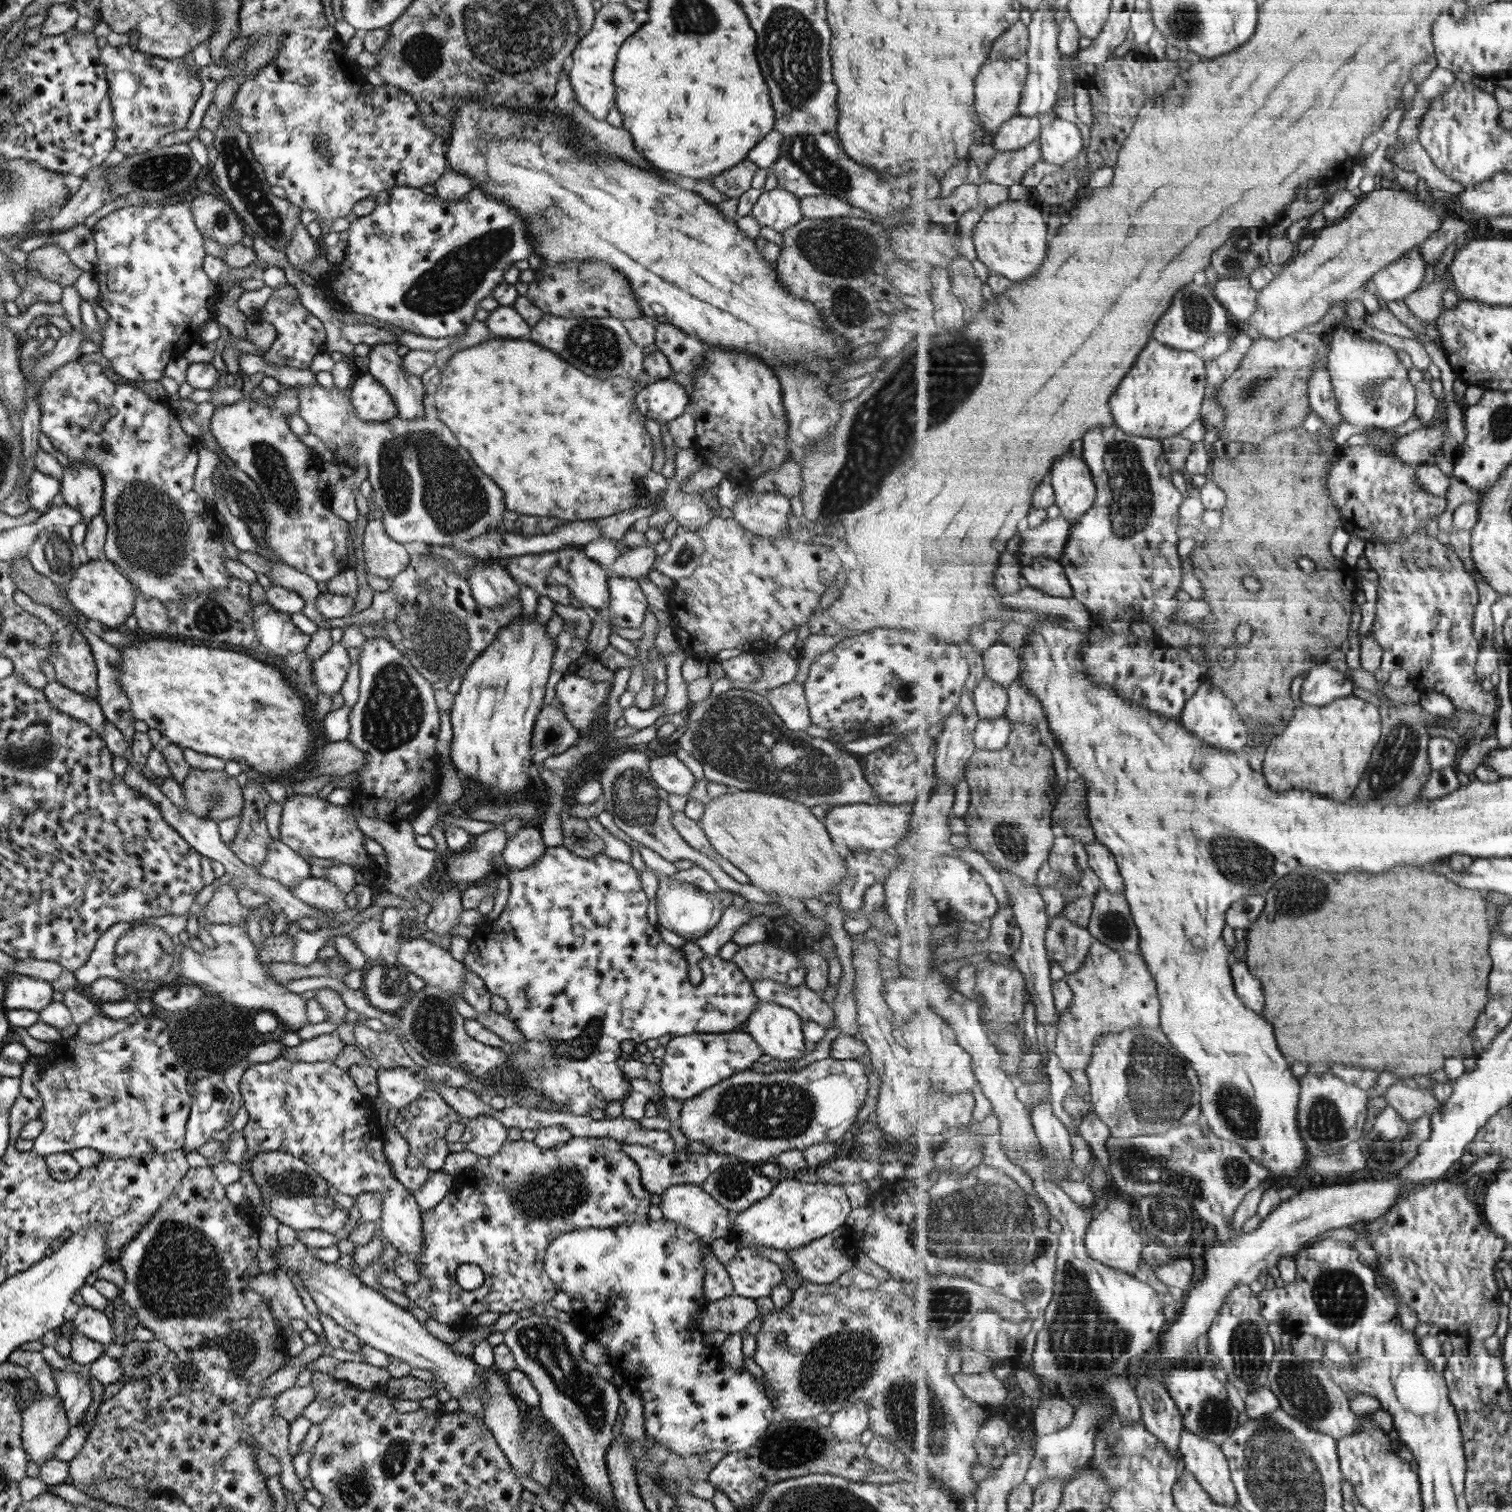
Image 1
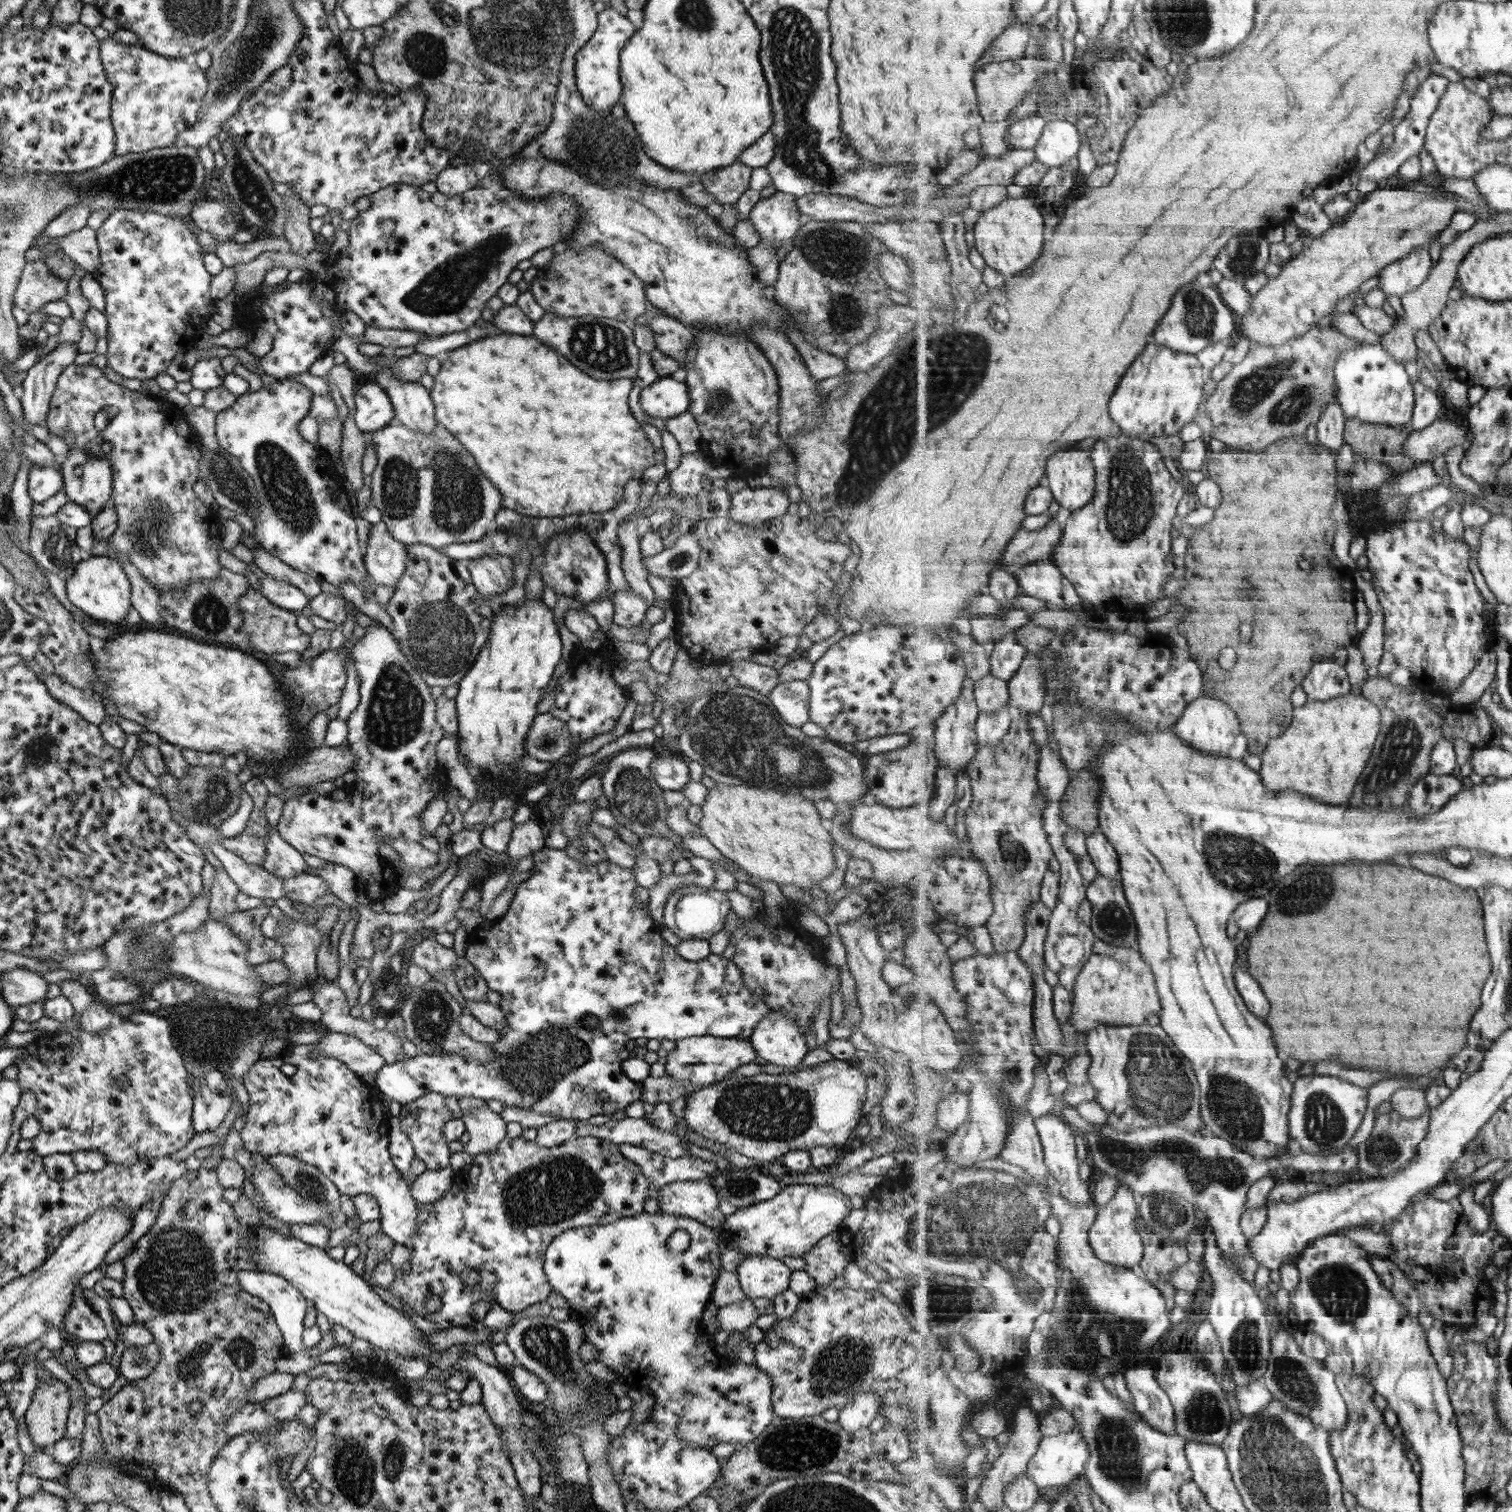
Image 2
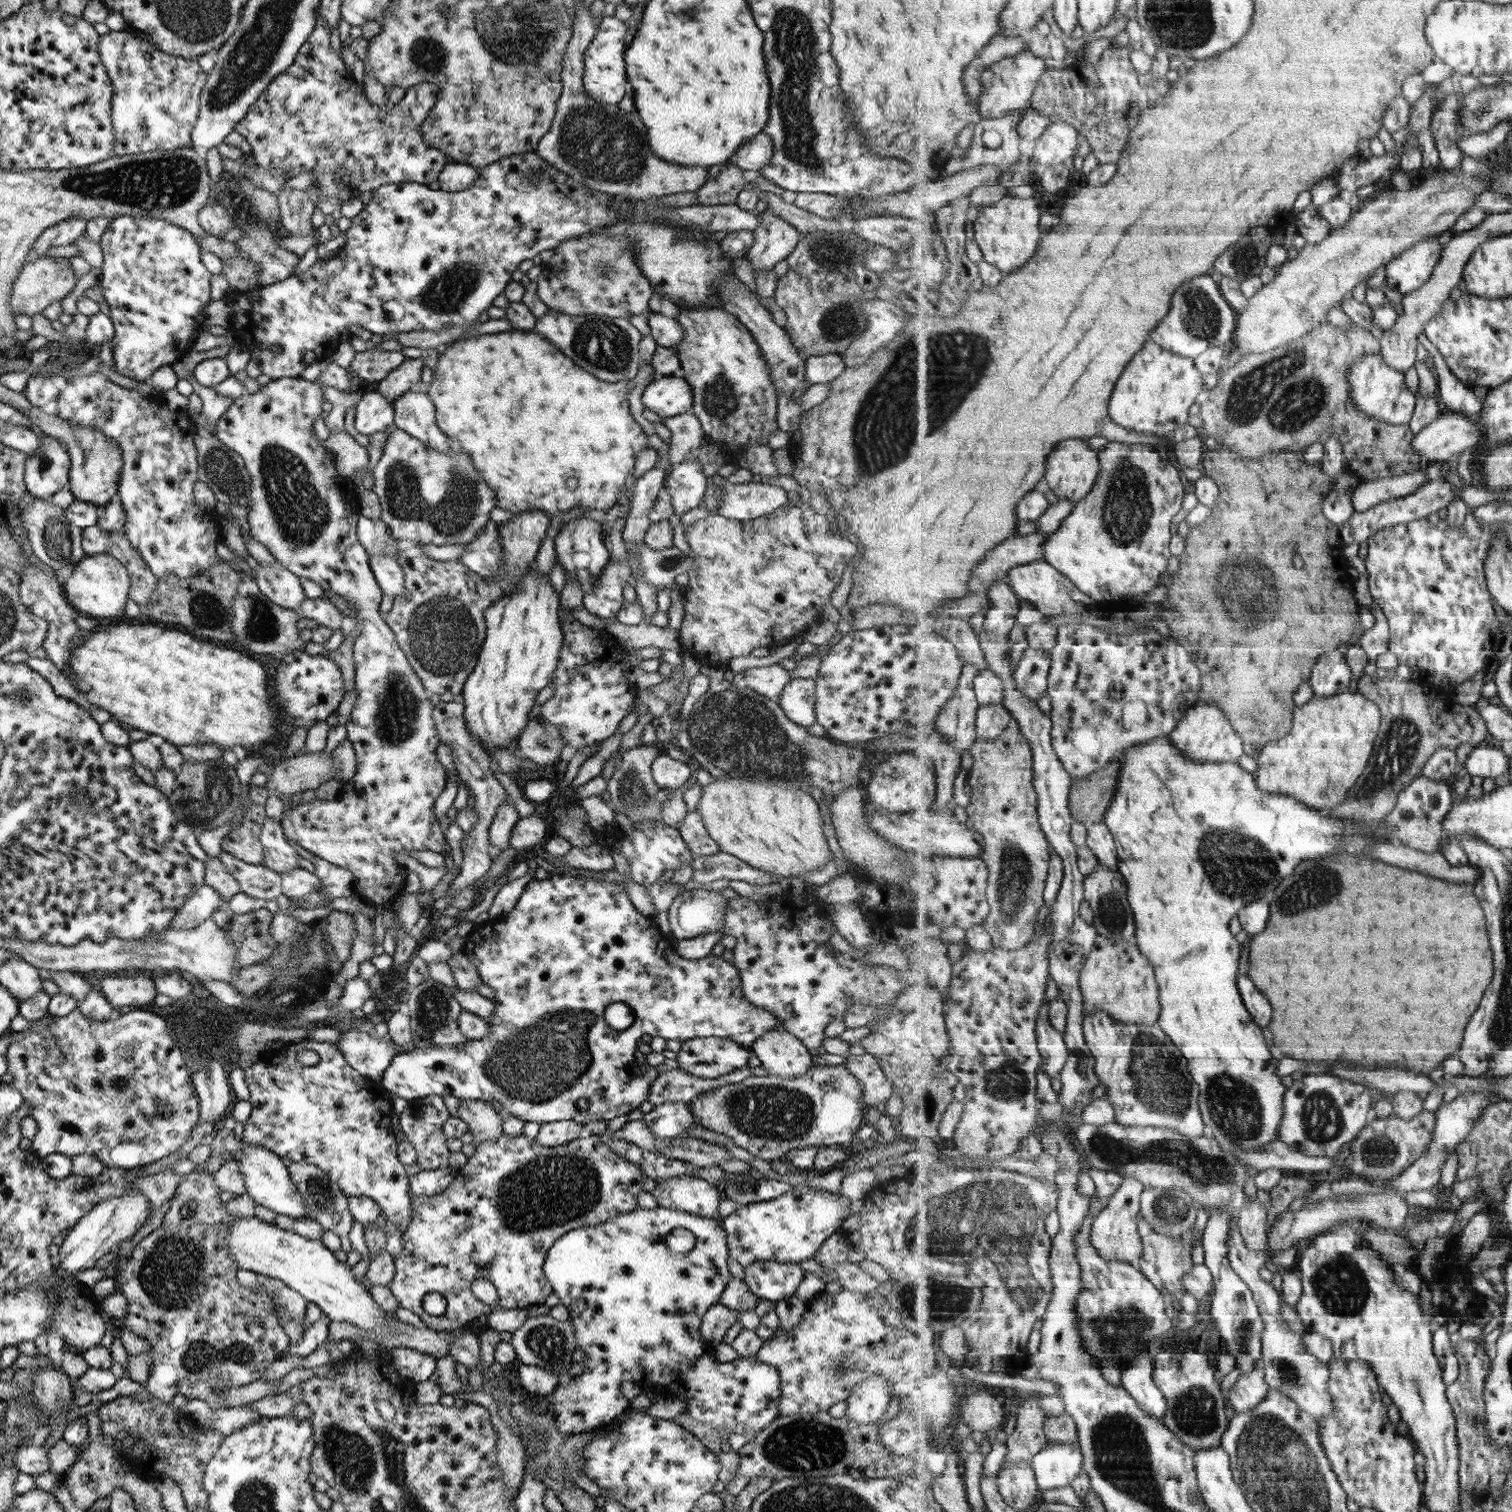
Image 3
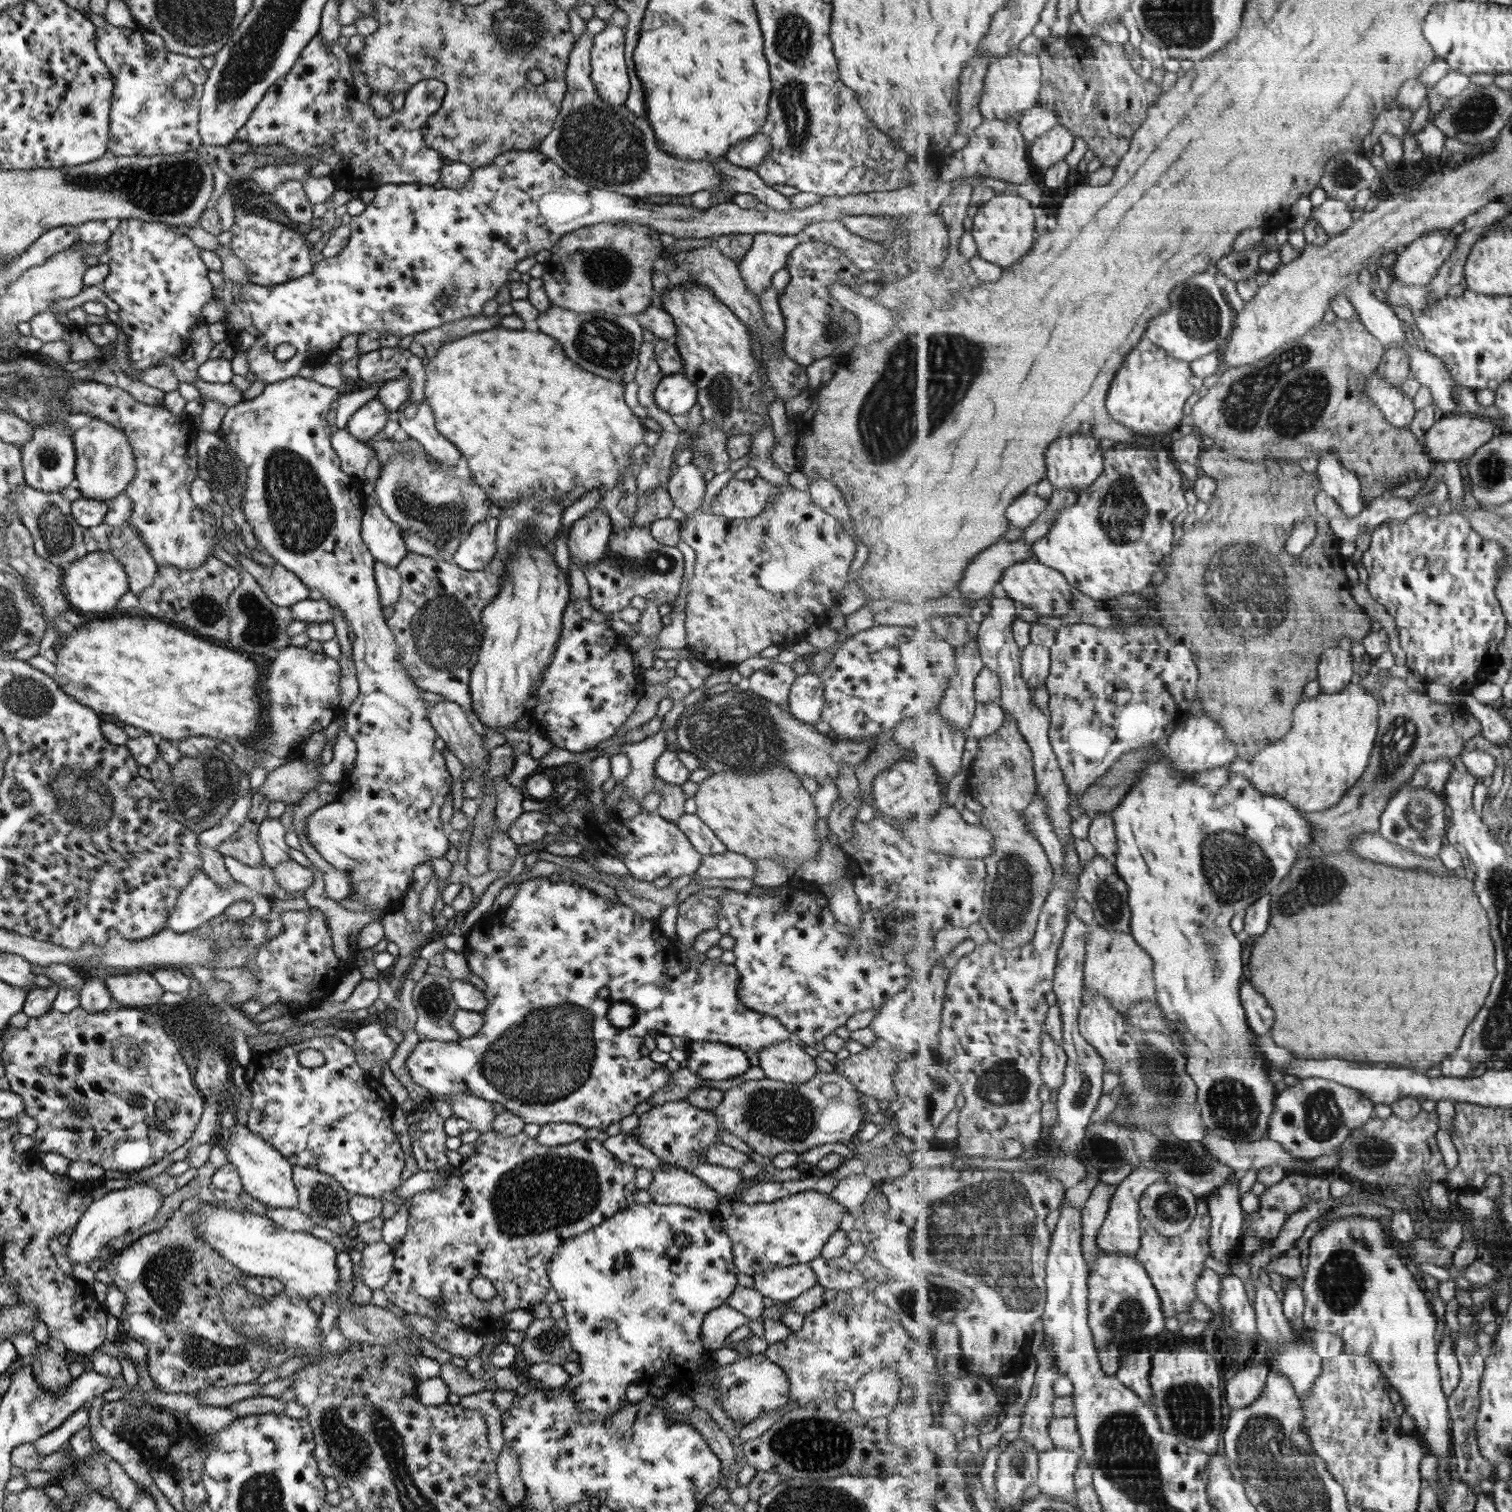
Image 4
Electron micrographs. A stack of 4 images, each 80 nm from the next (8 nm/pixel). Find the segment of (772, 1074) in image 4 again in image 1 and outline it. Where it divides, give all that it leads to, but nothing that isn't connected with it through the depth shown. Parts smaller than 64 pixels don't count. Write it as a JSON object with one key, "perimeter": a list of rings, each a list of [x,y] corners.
{"perimeter":[[[759,1001],[749,1013],[745,1031],[761,1047],[764,1054],[768,1054],[775,1060],[796,1060],[807,1053],[803,1045],[807,1031],[806,1025],[794,1011],[777,1003]]]}

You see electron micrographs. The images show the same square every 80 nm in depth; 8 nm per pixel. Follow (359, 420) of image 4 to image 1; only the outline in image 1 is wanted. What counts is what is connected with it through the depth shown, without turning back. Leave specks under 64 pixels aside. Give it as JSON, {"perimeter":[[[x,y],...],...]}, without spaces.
{"perimeter":[[[369,373],[355,378],[348,396],[357,418],[371,422],[385,422],[397,414],[397,407],[386,388]]]}

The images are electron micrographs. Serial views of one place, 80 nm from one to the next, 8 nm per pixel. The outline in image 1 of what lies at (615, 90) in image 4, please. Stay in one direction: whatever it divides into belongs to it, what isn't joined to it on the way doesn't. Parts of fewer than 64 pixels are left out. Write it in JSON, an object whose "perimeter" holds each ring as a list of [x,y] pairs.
{"perimeter":[[[608,2],[603,4],[593,15],[593,24],[587,34],[584,34],[576,44],[576,47],[570,52],[568,63],[570,69],[566,70],[573,94],[574,100],[587,112],[592,114],[595,120],[604,120],[605,115],[614,105],[615,87],[612,81],[612,70],[614,67],[616,52],[621,43],[631,36],[638,28],[639,23],[633,20],[633,11],[629,11],[624,4],[615,4]]]}

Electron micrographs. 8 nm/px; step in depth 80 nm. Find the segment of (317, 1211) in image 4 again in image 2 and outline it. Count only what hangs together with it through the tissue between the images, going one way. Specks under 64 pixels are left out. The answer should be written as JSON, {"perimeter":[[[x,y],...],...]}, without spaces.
{"perimeter":[[[276,1154],[267,1157],[267,1163],[279,1173],[281,1181],[284,1185],[288,1185],[293,1191],[296,1191],[302,1198],[306,1200],[324,1205],[327,1215],[321,1219],[320,1223],[329,1231],[339,1230],[347,1224],[345,1214],[340,1210],[339,1192],[337,1188],[323,1175],[317,1168],[310,1166],[307,1163],[301,1163],[297,1158],[292,1158],[287,1155]]]}

